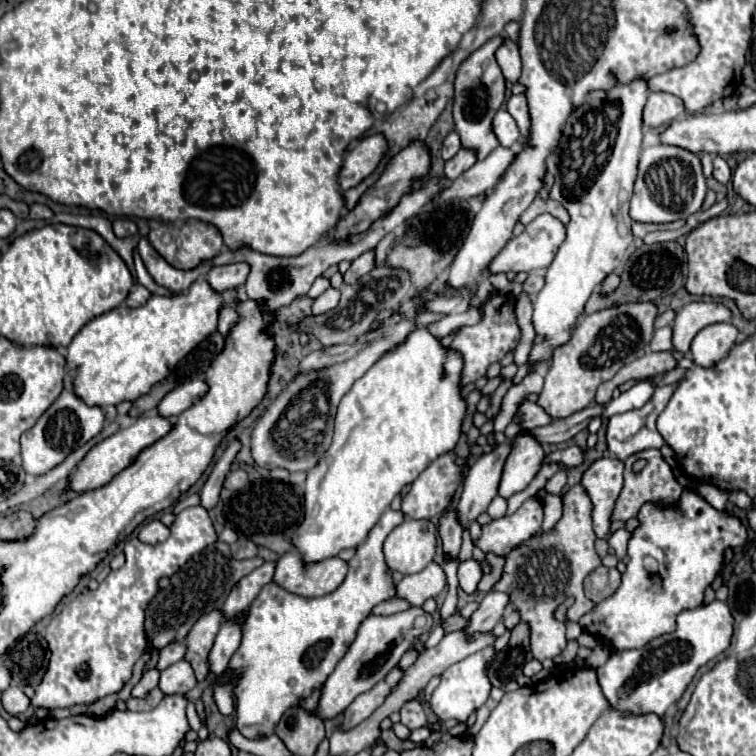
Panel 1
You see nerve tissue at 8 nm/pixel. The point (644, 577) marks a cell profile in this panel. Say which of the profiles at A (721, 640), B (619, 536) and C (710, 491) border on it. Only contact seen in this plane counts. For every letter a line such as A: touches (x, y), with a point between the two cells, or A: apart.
A: touches (661, 634)
B: touches (626, 546)
C: touches (707, 500)

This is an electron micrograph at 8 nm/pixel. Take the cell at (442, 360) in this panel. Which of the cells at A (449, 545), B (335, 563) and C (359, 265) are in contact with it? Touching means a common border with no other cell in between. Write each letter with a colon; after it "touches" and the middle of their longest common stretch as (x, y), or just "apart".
A: apart
B: touches (313, 562)
C: apart

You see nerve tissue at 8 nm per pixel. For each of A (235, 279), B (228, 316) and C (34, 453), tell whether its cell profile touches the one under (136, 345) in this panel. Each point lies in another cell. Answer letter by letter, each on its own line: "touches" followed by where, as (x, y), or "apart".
A: touches (217, 292)
B: touches (218, 314)
C: touches (80, 398)

